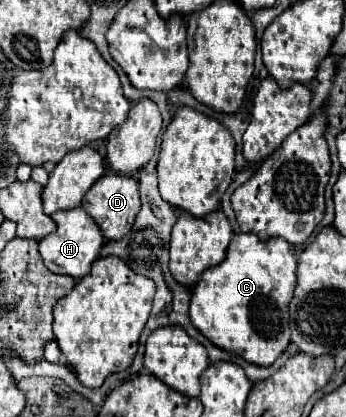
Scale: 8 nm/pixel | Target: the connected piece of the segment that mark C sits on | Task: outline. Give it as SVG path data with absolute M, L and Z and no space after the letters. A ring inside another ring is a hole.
M234 233L226 249L224 261L212 269L206 269L200 275L200 281L192 287L190 321L216 347L232 351L242 359L246 359L248 363L272 365L274 359L290 343L288 303L292 299L294 287L296 287L296 259L288 241L284 241L282 237L260 241L254 233Z

